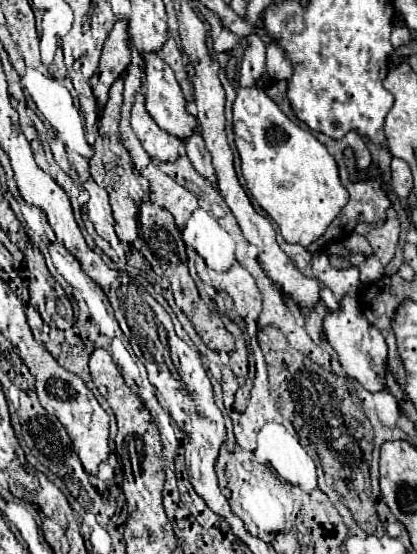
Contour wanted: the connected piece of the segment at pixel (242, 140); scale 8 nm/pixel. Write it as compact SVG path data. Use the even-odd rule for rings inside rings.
M240 88L234 102L234 134L246 186L278 224L286 242L308 246L318 240L348 202L334 158L308 130L294 124L262 88Z

